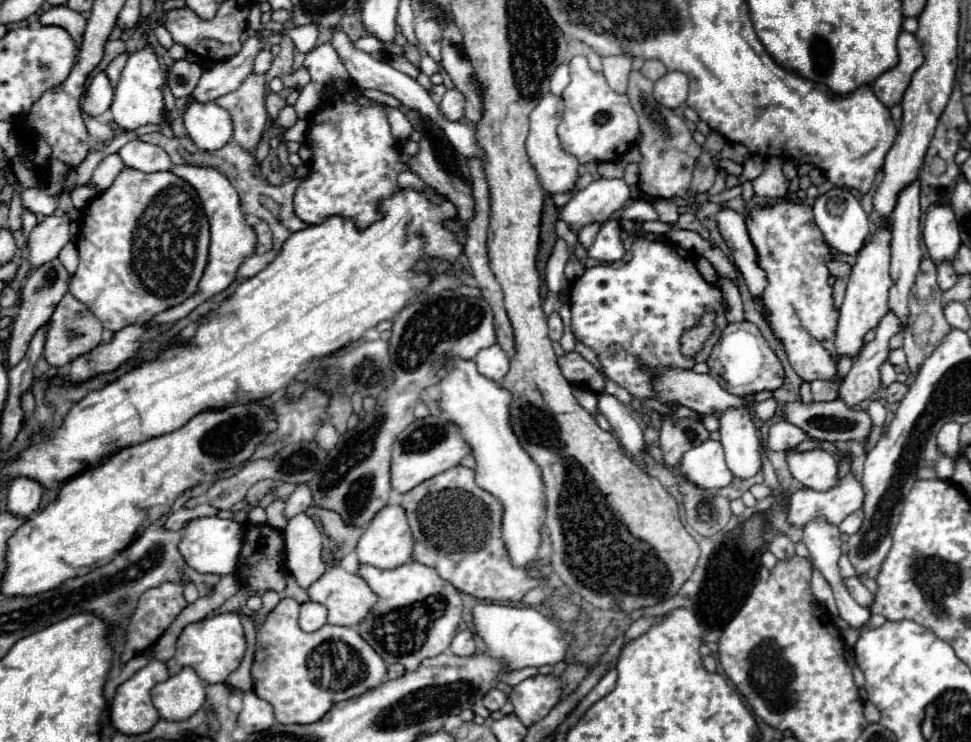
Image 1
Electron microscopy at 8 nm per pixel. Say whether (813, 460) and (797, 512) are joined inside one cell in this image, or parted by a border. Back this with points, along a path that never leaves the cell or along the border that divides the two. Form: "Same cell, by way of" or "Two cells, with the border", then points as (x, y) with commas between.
Two cells, with the border (801, 486), (804, 486), (805, 488), (814, 491), (826, 492), (833, 490), (834, 487), (837, 487), (838, 483), (841, 483), (841, 478)

